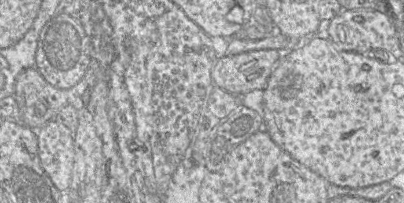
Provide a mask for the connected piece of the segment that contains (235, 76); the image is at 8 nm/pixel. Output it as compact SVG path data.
M260 49L220 57L211 71L213 83L236 95L264 90L280 55L275 49Z

